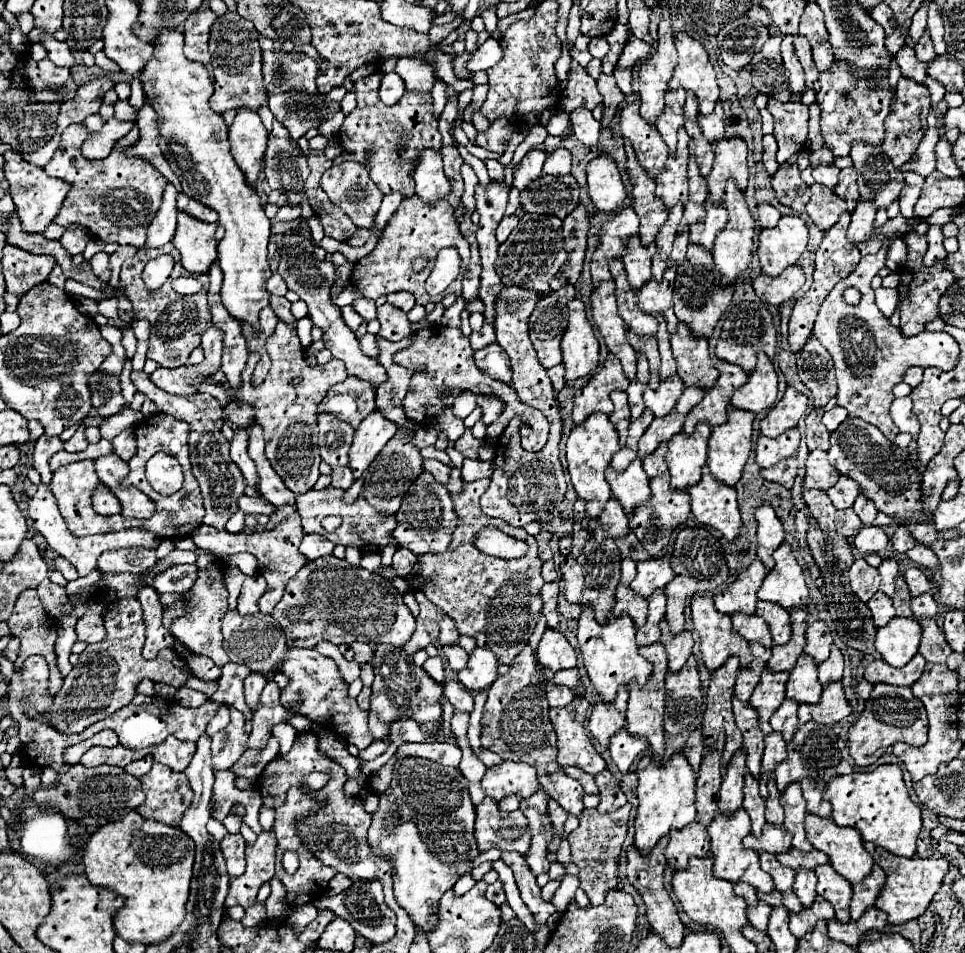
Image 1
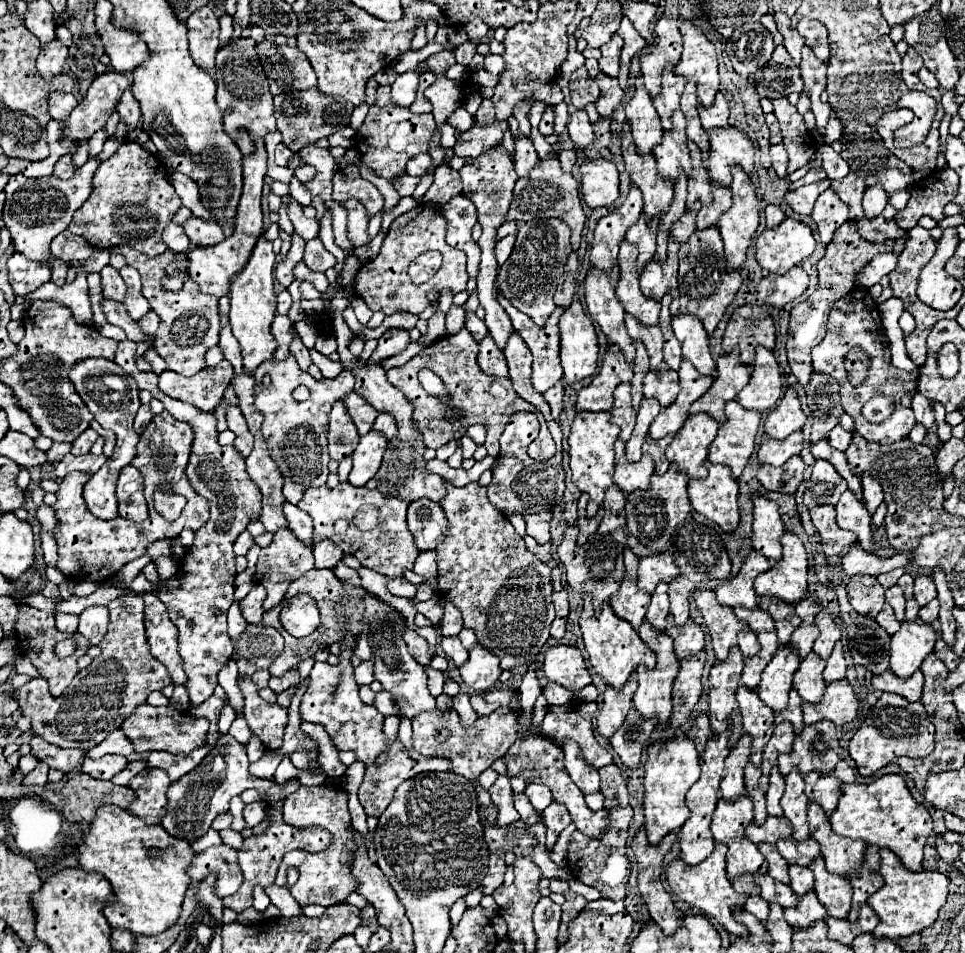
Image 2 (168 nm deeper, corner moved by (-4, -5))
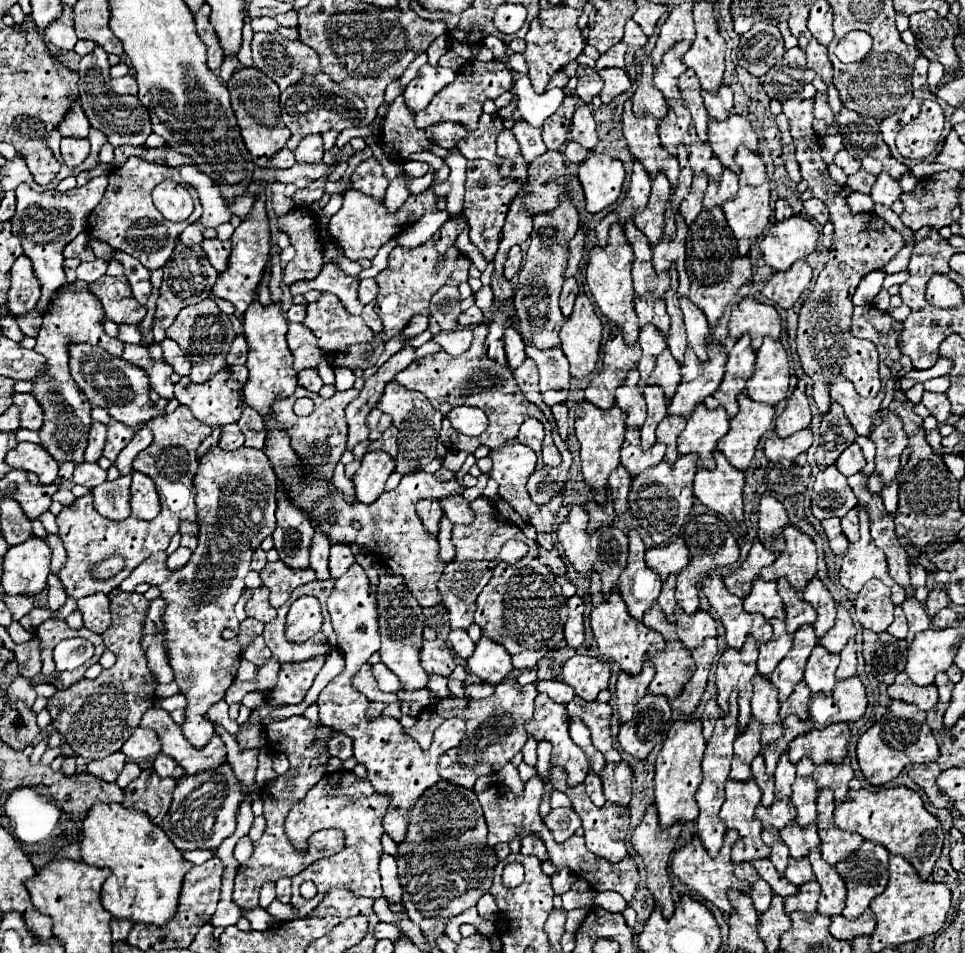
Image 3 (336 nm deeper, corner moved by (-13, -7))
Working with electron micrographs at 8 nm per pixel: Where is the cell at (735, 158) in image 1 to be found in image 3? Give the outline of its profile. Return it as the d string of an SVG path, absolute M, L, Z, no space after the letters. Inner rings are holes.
M738 114L730 116L724 122L710 120L708 126L708 136L710 136L710 146L716 154L716 158L722 162L724 168L732 172L740 172L738 164L734 162L734 154L740 146L746 146L750 152L758 152L758 136L752 130L750 122Z

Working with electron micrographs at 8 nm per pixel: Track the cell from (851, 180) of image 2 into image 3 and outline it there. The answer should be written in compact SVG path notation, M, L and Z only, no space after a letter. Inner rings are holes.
M858 170L854 176L848 176L846 186L852 188L854 192L864 192L864 194L868 194L870 188L872 188L872 184L874 184L874 180L876 180L876 178L870 176L866 170Z

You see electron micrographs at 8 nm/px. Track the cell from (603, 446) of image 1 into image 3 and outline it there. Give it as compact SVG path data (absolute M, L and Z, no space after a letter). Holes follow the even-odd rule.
M582 400L576 406L576 438L580 442L580 458L582 458L582 476L592 490L606 488L608 476L620 466L620 446L624 442L626 422L618 406L610 410L600 410L594 404Z

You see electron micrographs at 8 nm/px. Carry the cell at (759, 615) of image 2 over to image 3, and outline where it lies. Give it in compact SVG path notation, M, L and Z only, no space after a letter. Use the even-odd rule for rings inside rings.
M756 580L750 596L744 600L744 610L746 612L758 612L766 620L778 618L784 620L786 612L782 608L782 598L776 592L776 582L766 582L766 580Z

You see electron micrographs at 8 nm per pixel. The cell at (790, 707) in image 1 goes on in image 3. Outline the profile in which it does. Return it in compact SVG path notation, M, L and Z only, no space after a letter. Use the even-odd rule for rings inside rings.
M800 682L790 698L780 704L780 718L784 720L790 714L796 714L800 720L808 720L808 702L810 702L810 688L806 688L806 682Z

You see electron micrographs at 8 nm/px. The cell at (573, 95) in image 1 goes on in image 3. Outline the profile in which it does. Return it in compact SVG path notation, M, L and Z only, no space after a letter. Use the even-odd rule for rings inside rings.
M578 66L576 78L578 78L576 94L580 96L580 100L584 104L592 104L592 98L598 96L600 90L602 90L602 86L604 86L602 78L598 76L598 72L594 68L588 68L588 66Z

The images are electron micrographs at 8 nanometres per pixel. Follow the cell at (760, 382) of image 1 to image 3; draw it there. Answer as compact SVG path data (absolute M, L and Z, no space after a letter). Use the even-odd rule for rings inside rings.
M766 336L760 350L756 352L756 368L746 384L746 394L754 402L776 406L788 396L790 368L788 358L780 342Z

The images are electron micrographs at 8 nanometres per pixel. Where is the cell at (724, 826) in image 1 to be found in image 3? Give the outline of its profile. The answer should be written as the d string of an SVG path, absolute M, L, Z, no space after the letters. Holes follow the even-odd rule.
M728 780L726 782L726 800L720 808L720 820L726 824L728 830L738 830L738 834L740 834L734 848L732 848L732 862L734 864L754 862L754 860L762 860L762 858L770 856L770 848L760 838L762 826L754 818L754 810L756 810L758 804L760 804L760 788L754 784L754 780L750 780L750 782Z

